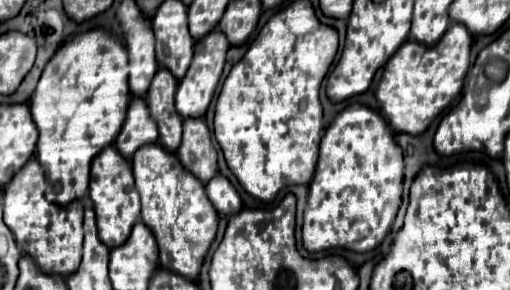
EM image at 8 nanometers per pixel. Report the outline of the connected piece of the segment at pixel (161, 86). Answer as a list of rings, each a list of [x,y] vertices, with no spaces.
[[[160,68],[150,84],[150,90],[146,92],[146,104],[150,110],[150,116],[158,124],[160,138],[158,142],[170,150],[176,152],[182,140],[182,116],[174,108],[174,94],[176,94],[178,80],[172,76],[168,68]]]

